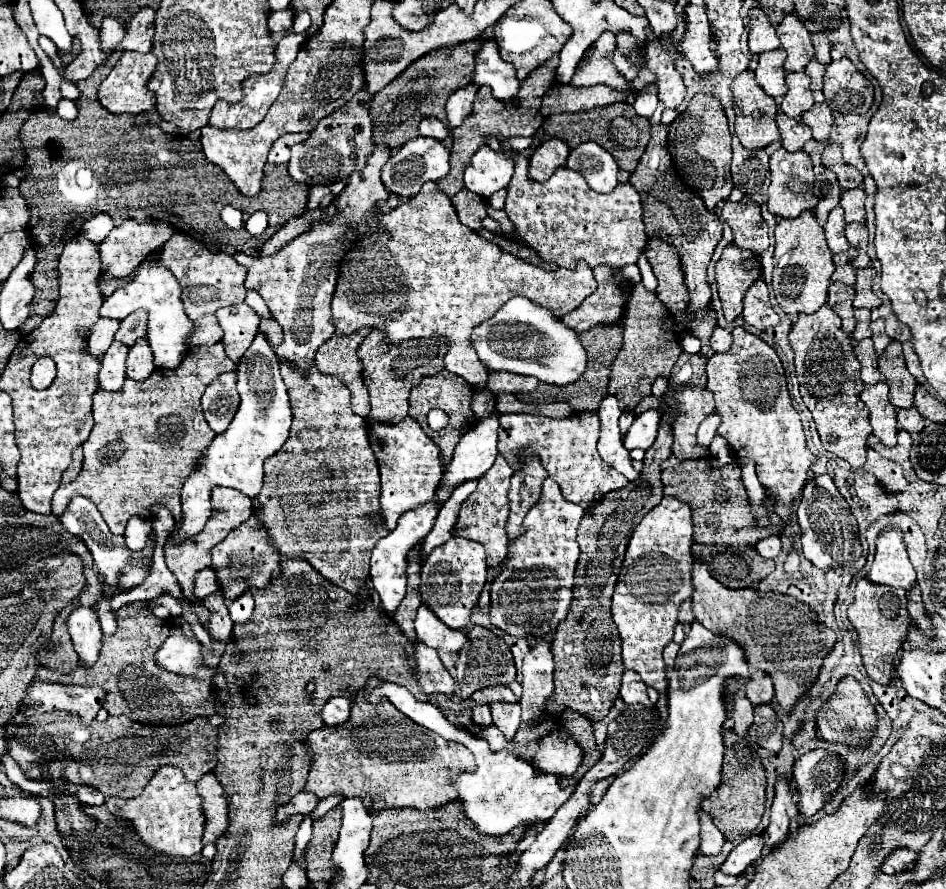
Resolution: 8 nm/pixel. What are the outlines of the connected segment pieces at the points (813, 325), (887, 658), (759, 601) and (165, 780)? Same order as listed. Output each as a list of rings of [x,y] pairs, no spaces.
[[[823,306],[815,314],[799,316],[789,332],[789,342],[795,352],[799,392],[813,414],[825,450],[847,460],[853,468],[861,468],[867,458],[867,438],[871,434],[869,408],[861,400],[865,388],[859,378],[861,364],[853,354],[849,334],[841,328],[841,318],[829,306]]]
[[[861,578],[855,588],[855,598],[847,610],[849,622],[859,638],[859,650],[867,676],[879,684],[889,684],[891,670],[899,660],[901,642],[905,640],[907,628],[911,624],[905,594],[907,592],[903,588],[889,588],[887,584],[873,584],[871,580]]]
[[[701,562],[693,564],[693,588],[693,614],[699,624],[737,642],[751,668],[767,674],[777,670],[789,674],[789,686],[775,686],[775,696],[781,708],[791,712],[799,696],[815,682],[825,654],[835,644],[835,632],[823,626],[807,604],[797,602],[791,596],[721,586]]]
[[[159,768],[139,796],[129,800],[113,796],[105,800],[105,806],[111,810],[111,814],[125,816],[133,824],[145,848],[149,850],[155,850],[171,858],[189,858],[203,850],[201,832],[205,818],[201,812],[201,798],[197,794],[195,782],[189,782],[179,768]]]

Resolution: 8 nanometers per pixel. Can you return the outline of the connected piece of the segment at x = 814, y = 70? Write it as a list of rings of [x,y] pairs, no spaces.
[[[815,58],[807,64],[805,68],[805,74],[811,78],[811,90],[813,92],[819,92],[821,86],[823,86],[823,74],[825,74],[825,66],[819,64]]]

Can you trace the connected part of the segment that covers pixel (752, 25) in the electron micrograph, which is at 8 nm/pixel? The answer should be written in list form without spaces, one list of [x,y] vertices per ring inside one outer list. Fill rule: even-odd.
[[[751,8],[749,10],[749,52],[763,54],[775,48],[779,48],[775,26],[767,20],[767,16],[759,8]]]

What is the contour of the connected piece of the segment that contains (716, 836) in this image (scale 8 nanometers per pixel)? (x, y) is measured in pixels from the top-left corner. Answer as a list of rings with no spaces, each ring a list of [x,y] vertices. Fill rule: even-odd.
[[[699,808],[699,820],[701,820],[701,846],[699,846],[699,852],[703,852],[703,854],[719,854],[725,838],[715,828],[713,820],[709,820],[709,814],[705,814],[703,808]]]

